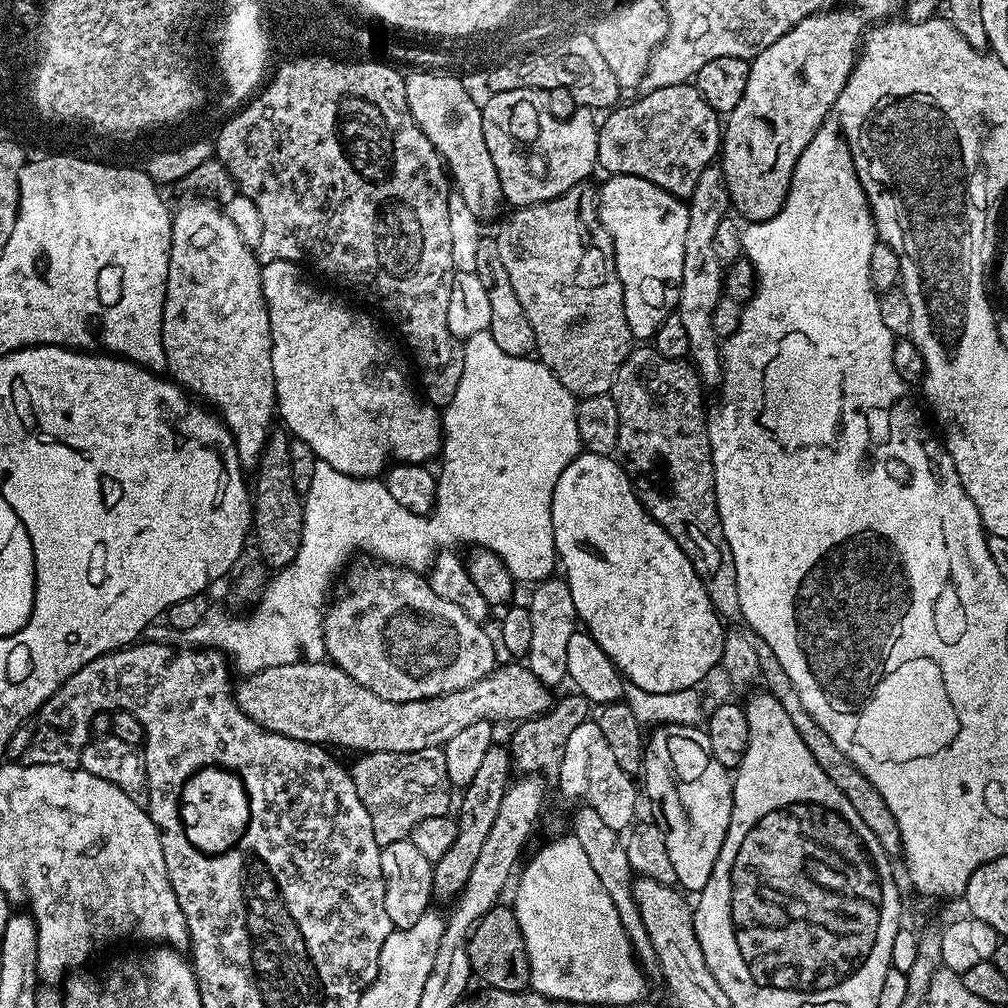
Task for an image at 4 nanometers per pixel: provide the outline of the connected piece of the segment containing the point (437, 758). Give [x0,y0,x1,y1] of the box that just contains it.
[351,747,454,843]

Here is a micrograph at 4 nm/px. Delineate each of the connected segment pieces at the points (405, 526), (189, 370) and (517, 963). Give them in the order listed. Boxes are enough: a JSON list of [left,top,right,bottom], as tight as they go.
[[147,331,582,674],[162,198,278,470],[468,906,532,992]]

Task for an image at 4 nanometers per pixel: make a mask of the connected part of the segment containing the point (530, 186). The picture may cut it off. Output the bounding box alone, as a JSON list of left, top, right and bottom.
[482,88,598,206]

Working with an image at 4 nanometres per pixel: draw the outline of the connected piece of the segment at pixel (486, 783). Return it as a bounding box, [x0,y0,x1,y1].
[432,744,512,903]

